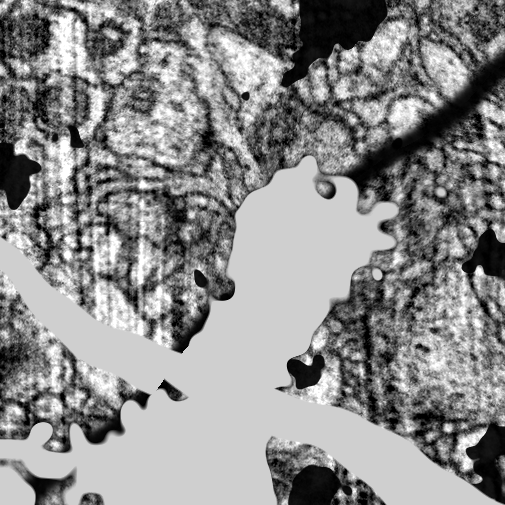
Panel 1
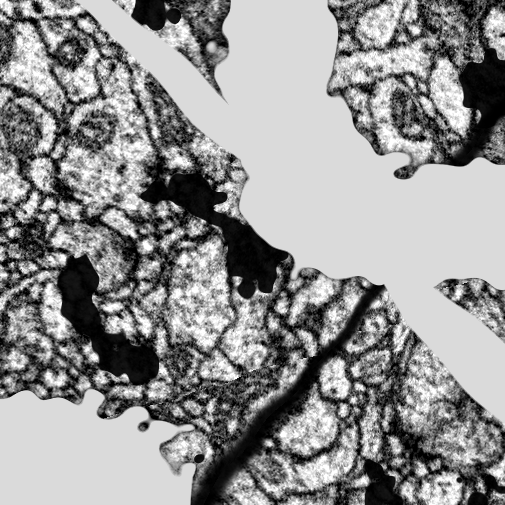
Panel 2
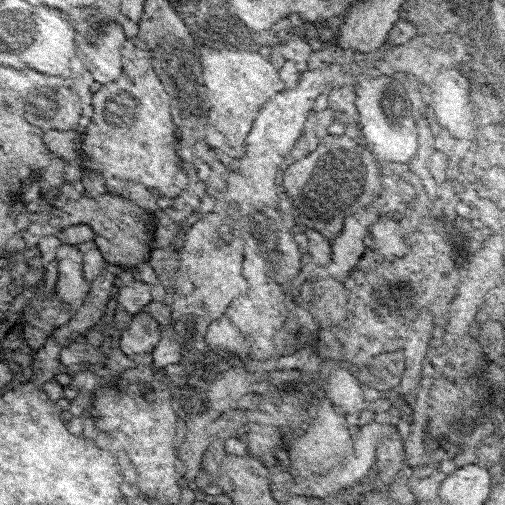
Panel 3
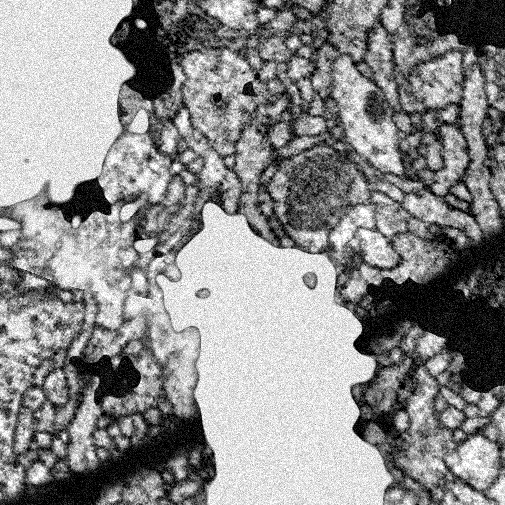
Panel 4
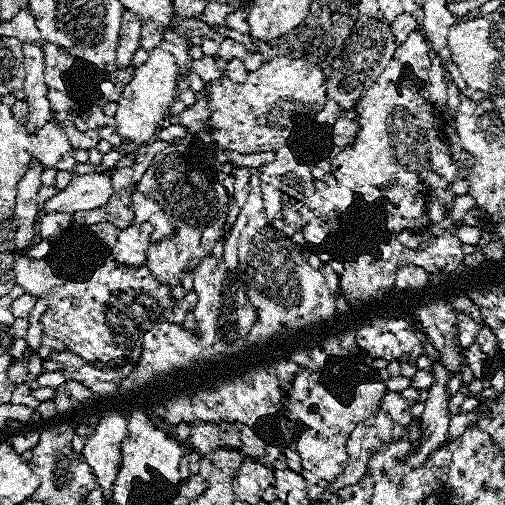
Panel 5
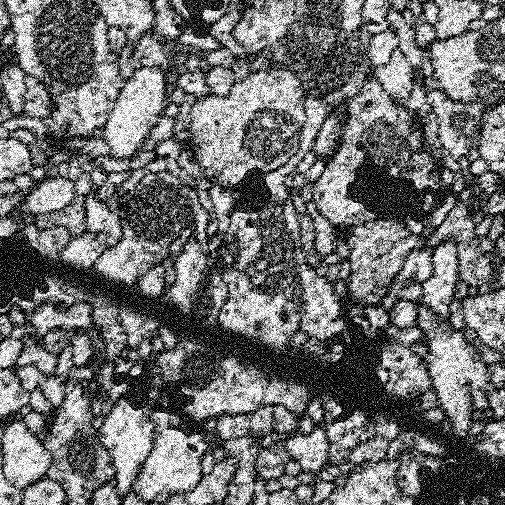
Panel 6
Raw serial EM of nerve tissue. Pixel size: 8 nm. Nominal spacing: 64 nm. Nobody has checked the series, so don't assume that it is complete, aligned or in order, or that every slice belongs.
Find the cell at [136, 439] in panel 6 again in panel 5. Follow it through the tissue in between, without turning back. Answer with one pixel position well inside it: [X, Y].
[102, 448]

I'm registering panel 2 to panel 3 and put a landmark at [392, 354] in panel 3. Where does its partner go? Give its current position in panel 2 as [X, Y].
[382, 350]

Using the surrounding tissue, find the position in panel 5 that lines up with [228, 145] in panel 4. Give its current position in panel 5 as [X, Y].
[277, 143]

